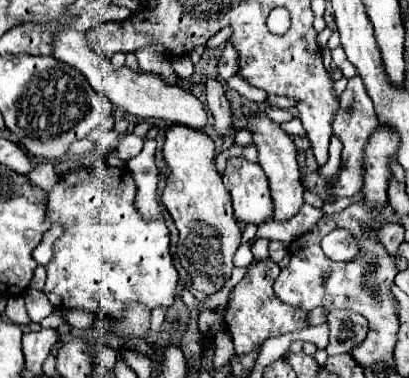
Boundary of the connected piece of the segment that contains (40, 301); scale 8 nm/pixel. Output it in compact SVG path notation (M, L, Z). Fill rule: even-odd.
M26 290L24 300L26 300L26 310L28 310L28 316L30 316L32 322L40 322L42 318L50 316L52 310L54 310L54 306L50 304L50 300L46 298L44 292Z

